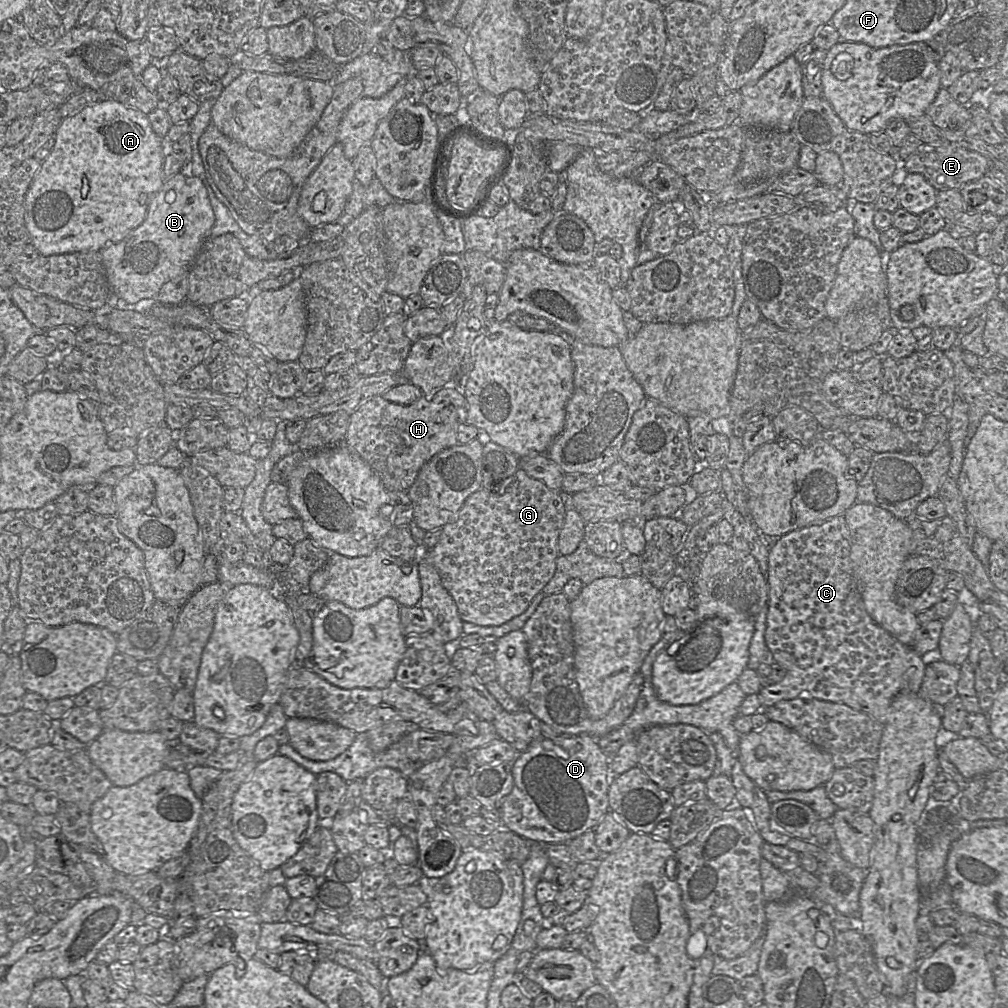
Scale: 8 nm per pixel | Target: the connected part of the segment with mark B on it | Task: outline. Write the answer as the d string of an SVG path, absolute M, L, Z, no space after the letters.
M179 172L165 180L150 201L144 221L122 240L100 251L111 290L125 305L134 305L142 299L155 299L166 282L189 272L202 246L210 238L214 221L214 211L200 178Z

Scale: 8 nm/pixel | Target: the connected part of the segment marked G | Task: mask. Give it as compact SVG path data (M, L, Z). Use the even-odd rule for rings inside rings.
M519 467L502 495L480 488L463 503L454 522L441 528L439 542L428 556L442 585L453 598L463 622L480 626L500 626L522 614L533 598L553 577L557 542L566 513L563 493L548 488L542 481L529 477Z

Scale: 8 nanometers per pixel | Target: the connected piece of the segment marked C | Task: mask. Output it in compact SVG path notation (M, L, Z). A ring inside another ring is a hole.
M837 515L818 524L811 524L798 530L788 532L776 540L771 540L768 554L768 613L765 631L765 643L777 661L785 669L784 678L772 684L765 684L758 693L763 708L782 701L791 700L799 696L812 696L813 698L845 704L854 710L866 713L881 724L886 723L887 713L893 698L900 692L918 693L925 672L925 663L922 656L917 654L912 647L908 647L894 638L885 629L877 625L866 611L864 602L858 592L851 568L850 560L850 531L844 515Z

